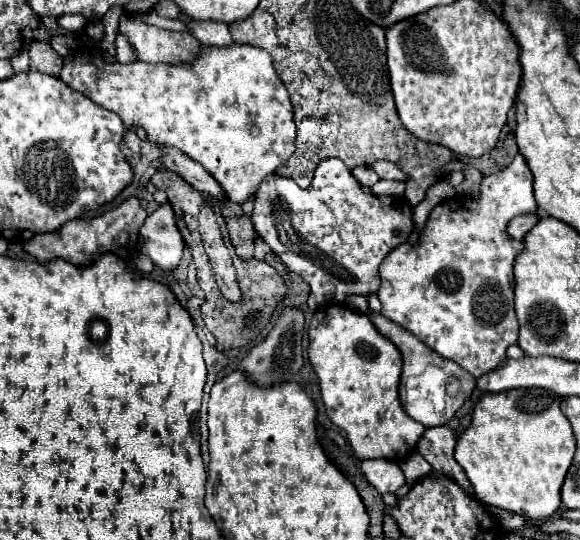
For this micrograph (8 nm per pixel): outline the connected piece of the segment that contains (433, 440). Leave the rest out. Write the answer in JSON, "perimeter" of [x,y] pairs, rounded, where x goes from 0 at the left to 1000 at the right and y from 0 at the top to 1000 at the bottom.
{"perimeter":[[[769,789],[738,793],[724,819],[717,822],[717,837],[741,856],[745,870],[779,885],[800,911],[814,915],[814,896],[807,893],[797,863],[783,852],[783,826],[786,826],[786,800]]]}

